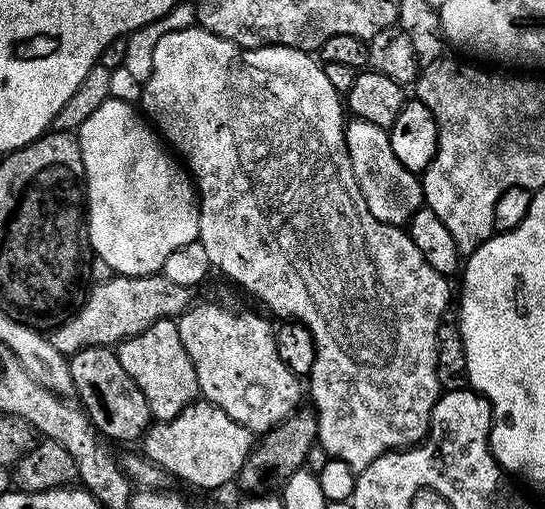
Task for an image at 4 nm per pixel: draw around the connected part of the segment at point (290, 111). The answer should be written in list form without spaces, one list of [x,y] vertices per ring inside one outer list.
[[[194,24],[167,32],[167,36],[159,36],[159,44],[155,44],[153,49],[151,76],[140,90],[140,109],[159,131],[160,137],[183,159],[195,183],[201,203],[197,237],[207,251],[210,267],[214,271],[222,270],[231,281],[238,282],[259,301],[265,302],[267,309],[278,314],[278,319],[302,322],[311,332],[317,351],[315,364],[307,376],[307,394],[313,397],[311,406],[317,411],[317,442],[320,446],[330,458],[343,460],[343,464],[359,472],[381,454],[403,450],[423,441],[429,432],[431,412],[443,393],[437,375],[437,333],[449,306],[450,279],[435,272],[435,268],[423,260],[423,252],[415,248],[402,227],[388,226],[371,216],[371,208],[367,208],[367,200],[363,200],[363,192],[359,192],[359,180],[355,180],[355,168],[351,168],[351,156],[347,152],[347,110],[342,95],[331,88],[324,65],[312,53],[290,46],[237,46],[231,40],[223,40],[223,36],[215,36]]]

